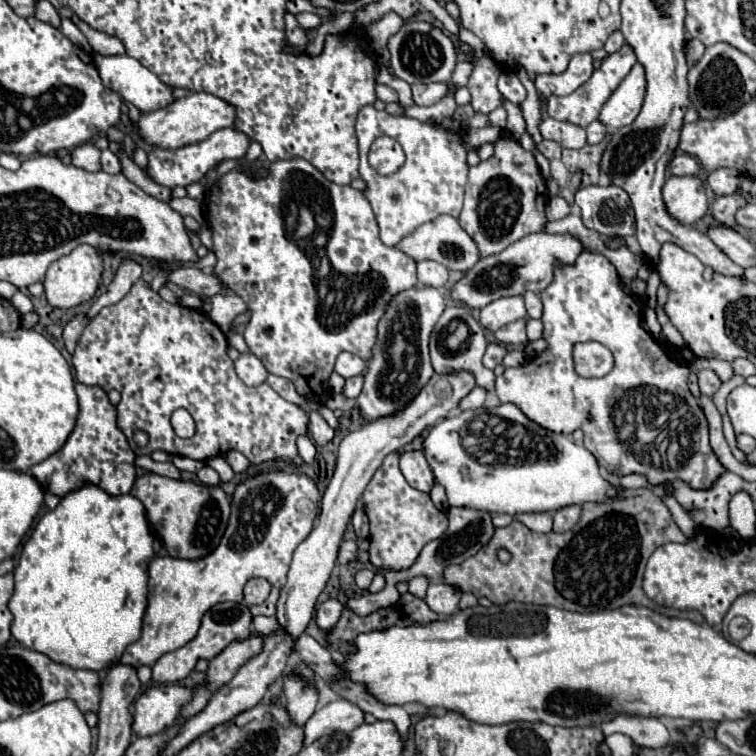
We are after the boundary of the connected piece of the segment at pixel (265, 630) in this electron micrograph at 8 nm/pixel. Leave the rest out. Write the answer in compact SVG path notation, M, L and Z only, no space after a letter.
M255 617L253 619L253 627L255 627L255 631L259 631L263 635L269 635L269 633L277 631L279 625L277 625L275 617Z

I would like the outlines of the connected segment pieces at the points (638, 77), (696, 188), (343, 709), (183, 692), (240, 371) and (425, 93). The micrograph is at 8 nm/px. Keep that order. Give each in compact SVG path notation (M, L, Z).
M637 63L629 75L619 83L619 87L605 101L599 121L607 127L625 127L635 121L645 97L645 71Z
M671 177L663 185L667 213L683 225L697 223L707 213L705 185L699 177Z
M323 679L317 680L319 700L315 713L305 723L305 745L313 743L315 739L343 731L349 733L365 723L365 713L351 701L345 701L330 689Z
M181 685L151 687L135 701L133 731L137 735L155 735L175 723L179 709L191 699L191 689Z
M243 353L237 361L235 361L235 371L239 375L239 379L245 385L261 385L267 379L267 369L265 365L259 361L259 357L255 357L253 353Z
M431 83L431 85L413 85L413 101L415 105L435 105L441 97L447 95L445 83Z

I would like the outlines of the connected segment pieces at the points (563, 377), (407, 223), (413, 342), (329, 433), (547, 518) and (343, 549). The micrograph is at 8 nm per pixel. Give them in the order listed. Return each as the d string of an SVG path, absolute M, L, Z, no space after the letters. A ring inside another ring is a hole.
M583 251L577 257L575 267L559 267L555 269L555 281L541 293L543 301L543 337L549 343L549 349L537 357L531 357L523 367L511 367L505 369L501 377L497 377L497 397L501 403L513 403L517 405L531 421L543 425L545 429L551 429L555 433L572 436L577 429L585 431L585 445L595 445L597 459L607 467L613 475L629 475L639 473L643 475L651 485L665 485L667 493L671 493L671 483L675 479L685 481L691 489L711 489L715 481L727 471L721 463L715 451L709 445L709 425L703 415L703 409L695 409L691 417L683 417L683 401L685 403L697 403L693 393L687 389L687 375L689 365L683 361L673 359L669 351L665 351L663 345L659 345L641 325L643 321L643 305L637 297L631 299L631 295L623 293L617 269L611 265L611 261L601 253ZM579 341L599 341L599 343L613 343L613 357L615 367L605 377L593 377L585 379L575 373L575 363L571 357L571 349ZM627 411L635 413L635 421L631 425L631 433L623 433L625 427L625 415ZM587 415L593 417L593 421L587 421ZM691 437L693 455L687 457L687 449L691 449Z
M365 105L357 115L357 135L359 135L359 177L365 181L367 189L363 191L367 201L373 207L377 225L379 225L379 239L395 247L401 237L417 229L419 225L433 221L439 215L459 217L463 209L463 187L465 175L469 171L467 153L477 151L463 141L463 133L455 129L445 129L441 125L421 123L417 119L405 115L389 115L387 111L377 111L373 105ZM381 137L393 137L405 151L405 165L393 175L379 175L369 163L367 153L369 145Z
M425 287L425 289L409 289L389 303L387 313L379 321L379 335L373 347L373 359L365 371L365 385L361 395L357 397L359 409L367 421L375 421L381 415L395 413L403 409L419 389L431 379L433 367L429 361L429 335L445 311L447 301L441 291Z
M311 413L309 415L309 431L311 431L311 437L313 437L313 443L323 447L327 443L331 443L331 439L335 437L335 431L327 425L327 421L321 417L321 413Z
M547 511L545 513L521 513L521 515L513 515L513 519L521 521L535 533L549 533L553 529L553 515Z
M343 541L339 547L339 559L337 561L341 565L345 565L345 563L355 559L355 553L357 553L357 543L355 541Z

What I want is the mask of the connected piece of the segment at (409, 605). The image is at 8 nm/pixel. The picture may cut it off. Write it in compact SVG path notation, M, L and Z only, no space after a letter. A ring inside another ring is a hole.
M411 593L401 595L401 605L405 609L405 615L411 617L413 621L421 623L421 625L427 625L427 621L441 621L443 619L437 613L433 613L423 599L419 599L419 597L411 595Z

